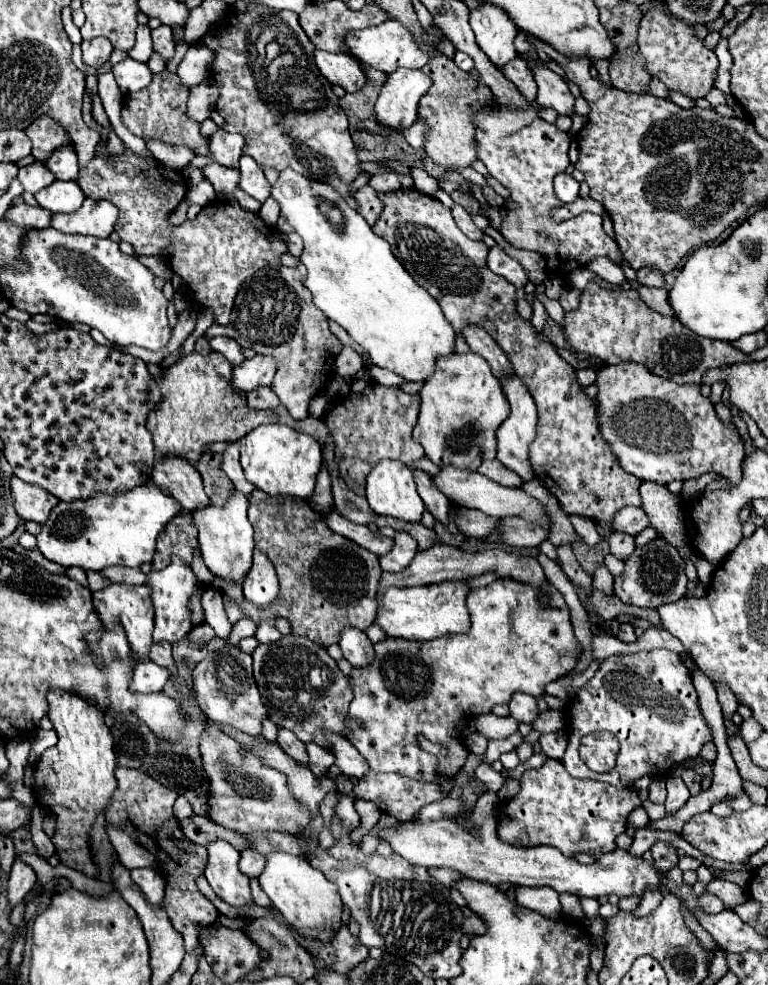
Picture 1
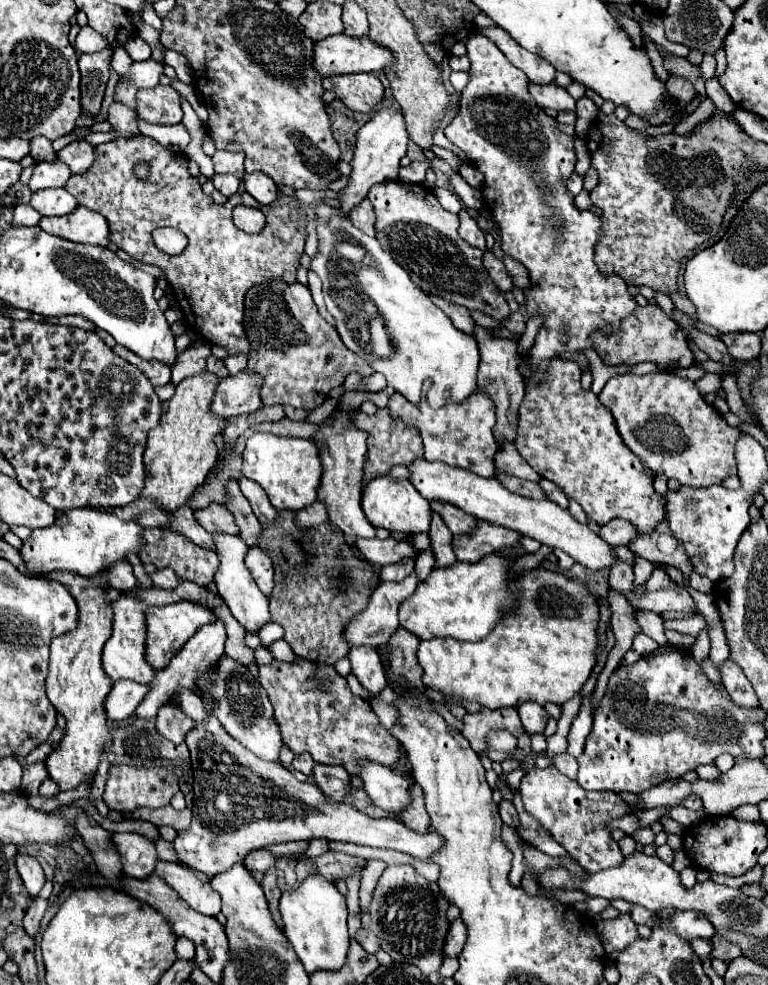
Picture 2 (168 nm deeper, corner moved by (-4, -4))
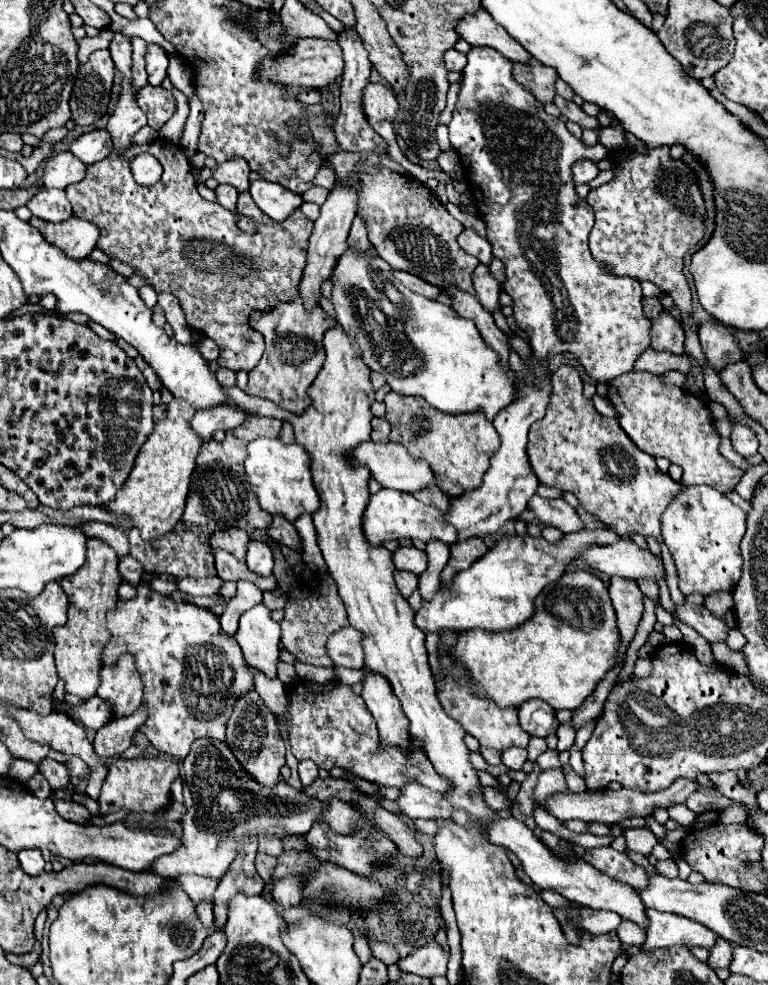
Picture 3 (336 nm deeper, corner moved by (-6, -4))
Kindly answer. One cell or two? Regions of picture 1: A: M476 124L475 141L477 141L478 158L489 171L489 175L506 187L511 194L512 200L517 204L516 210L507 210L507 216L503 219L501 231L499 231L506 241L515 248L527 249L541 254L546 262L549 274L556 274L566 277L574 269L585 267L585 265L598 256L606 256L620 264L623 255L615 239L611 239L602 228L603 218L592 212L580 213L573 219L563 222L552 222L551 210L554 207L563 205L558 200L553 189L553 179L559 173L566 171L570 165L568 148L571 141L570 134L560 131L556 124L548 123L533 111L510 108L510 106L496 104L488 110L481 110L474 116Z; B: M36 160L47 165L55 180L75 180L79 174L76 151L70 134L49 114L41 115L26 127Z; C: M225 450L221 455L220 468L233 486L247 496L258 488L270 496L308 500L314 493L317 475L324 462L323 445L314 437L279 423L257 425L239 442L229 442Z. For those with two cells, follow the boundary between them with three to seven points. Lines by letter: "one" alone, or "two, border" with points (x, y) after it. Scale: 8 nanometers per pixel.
A: one
B: two, border (72, 146), (59, 146), (43, 162)
C: two, border (239, 442), (239, 461), (242, 472), (245, 478), (255, 487)

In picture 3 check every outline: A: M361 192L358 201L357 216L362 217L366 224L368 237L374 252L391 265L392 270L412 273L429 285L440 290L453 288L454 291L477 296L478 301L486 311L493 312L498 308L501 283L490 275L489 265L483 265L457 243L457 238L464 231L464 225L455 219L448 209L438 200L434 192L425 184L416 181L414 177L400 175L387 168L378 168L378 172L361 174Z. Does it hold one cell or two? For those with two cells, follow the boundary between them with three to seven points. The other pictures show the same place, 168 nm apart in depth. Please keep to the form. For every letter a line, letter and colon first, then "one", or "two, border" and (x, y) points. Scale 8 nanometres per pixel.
A: two, border (479, 263), (473, 270), (471, 277), (476, 295)

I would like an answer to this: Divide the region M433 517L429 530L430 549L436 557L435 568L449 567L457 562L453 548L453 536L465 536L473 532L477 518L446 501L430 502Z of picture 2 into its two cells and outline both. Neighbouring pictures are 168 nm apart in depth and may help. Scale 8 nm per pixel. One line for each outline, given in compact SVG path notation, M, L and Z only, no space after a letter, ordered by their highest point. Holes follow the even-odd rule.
M431 501L433 513L439 513L442 522L450 529L453 536L465 536L468 532L473 532L476 527L477 518L455 505L447 504L446 501Z
M433 513L429 530L430 549L436 557L435 568L449 567L457 562L453 548L453 534L442 522L439 513Z

